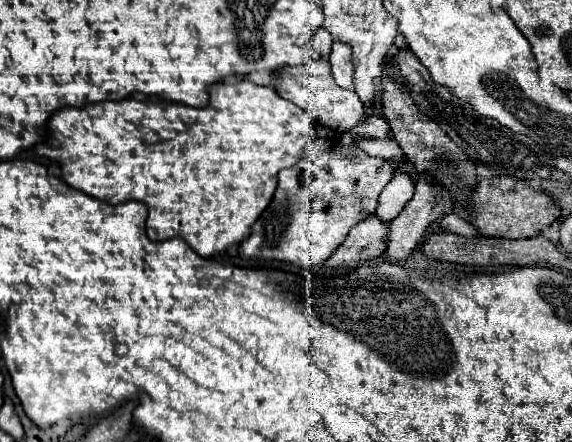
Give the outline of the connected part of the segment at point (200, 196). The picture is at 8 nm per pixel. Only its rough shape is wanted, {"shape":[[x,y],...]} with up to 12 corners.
{"shape":[[274,88],[208,108],[62,108],[34,152],[144,202],[150,240],[246,240],[314,120]]}

